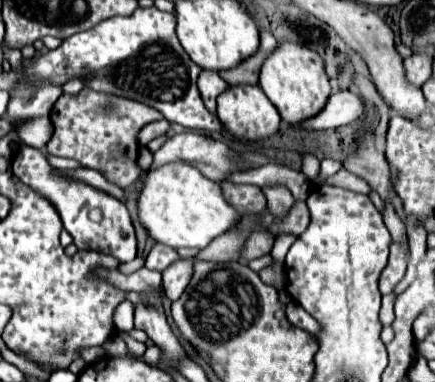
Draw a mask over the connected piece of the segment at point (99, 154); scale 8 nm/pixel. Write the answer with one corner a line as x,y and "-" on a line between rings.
81,90
79,94
63,94
53,110
51,122
55,126
51,140
47,142
47,152
51,156
73,158
87,168
101,172
109,182
125,188
141,178
141,168
137,166
137,134
153,120
161,120
161,112
133,102
129,98
117,98
113,94
97,94
95,90

